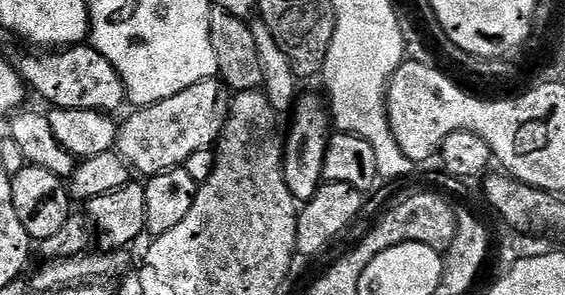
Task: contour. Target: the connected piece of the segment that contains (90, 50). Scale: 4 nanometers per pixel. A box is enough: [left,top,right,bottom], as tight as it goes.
[19,43,126,114]

